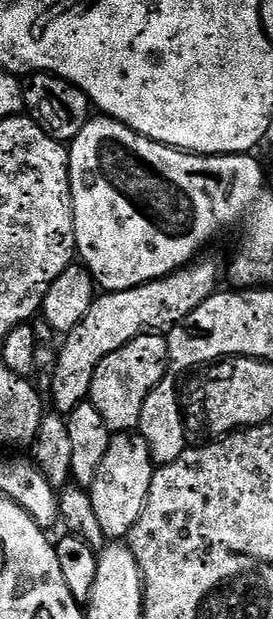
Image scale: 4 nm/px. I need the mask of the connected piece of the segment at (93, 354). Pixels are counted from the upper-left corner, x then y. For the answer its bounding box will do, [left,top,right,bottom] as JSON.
[49,259,220,416]

